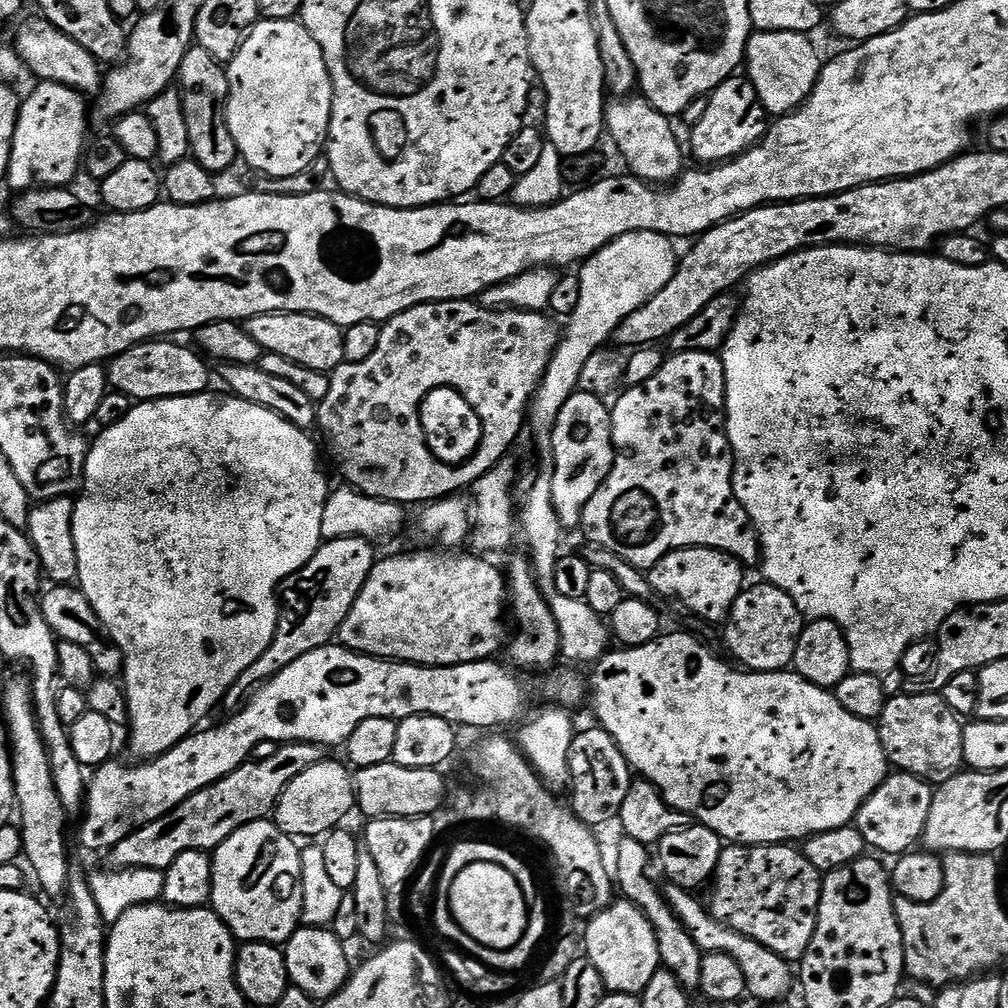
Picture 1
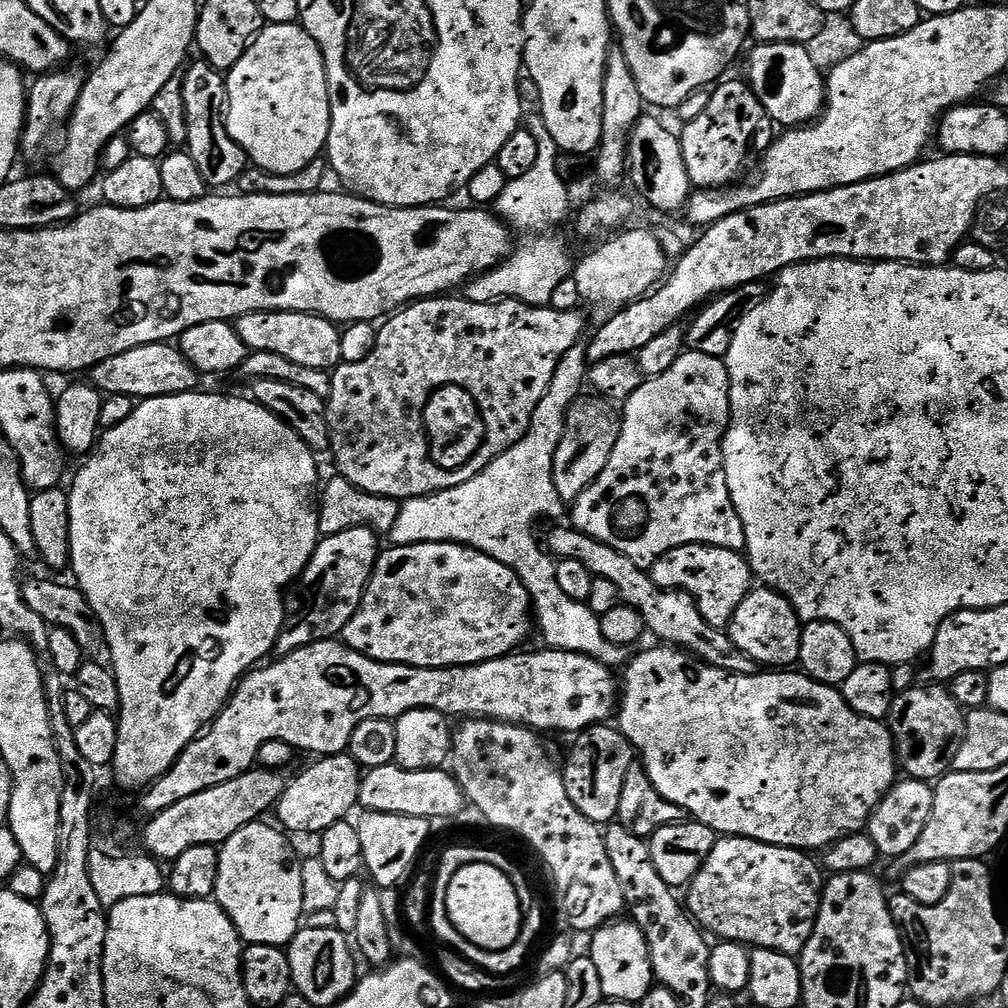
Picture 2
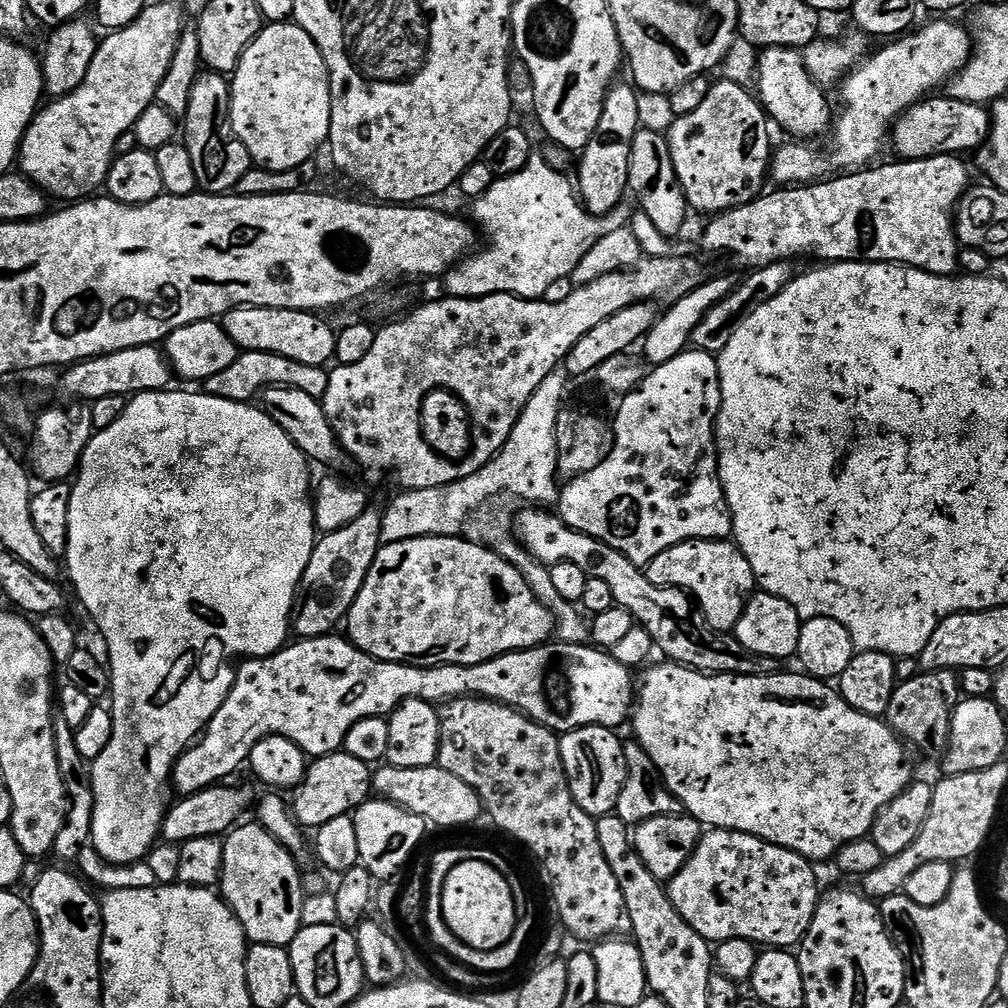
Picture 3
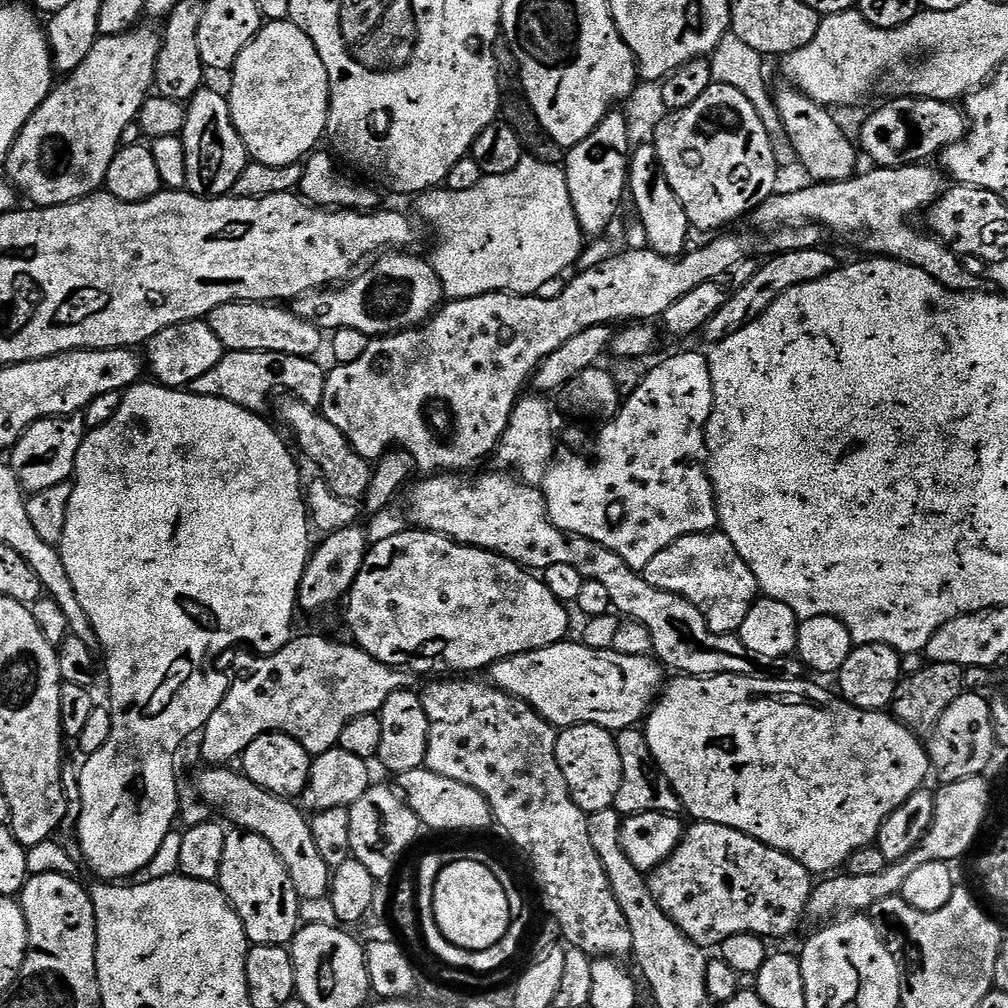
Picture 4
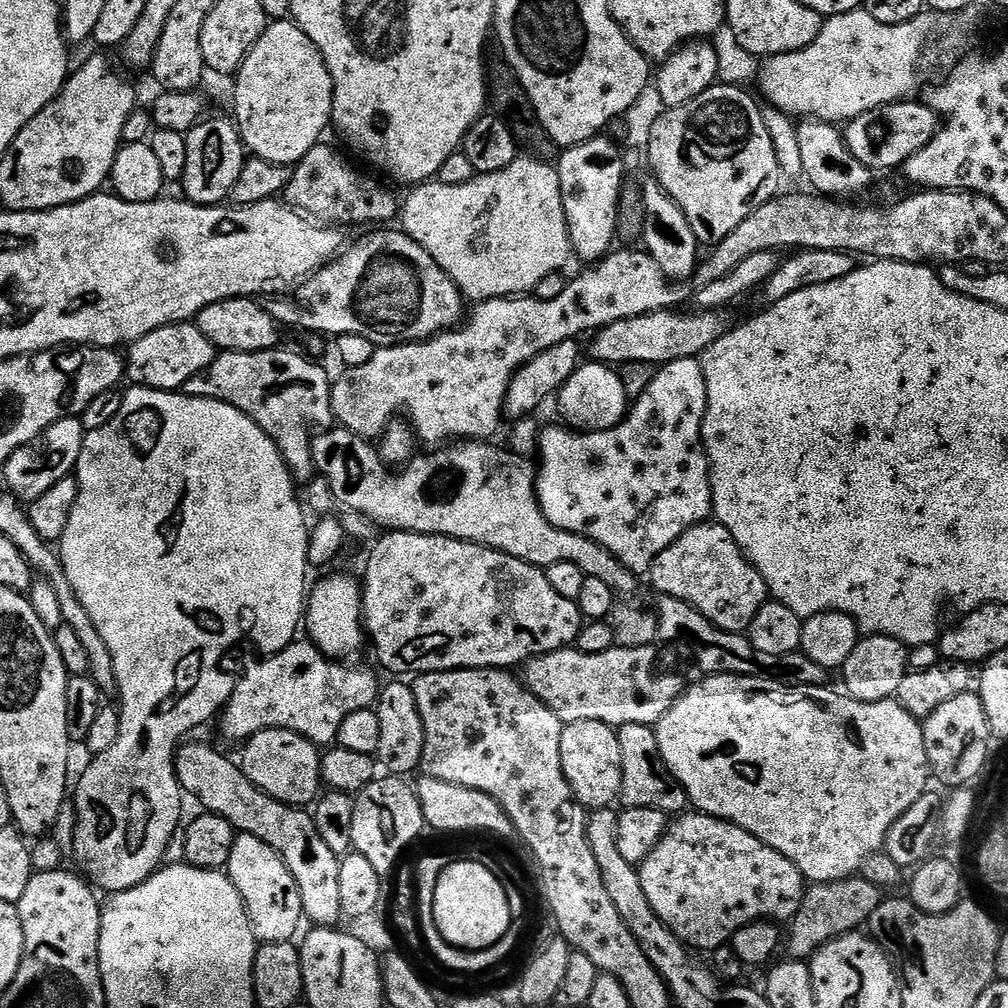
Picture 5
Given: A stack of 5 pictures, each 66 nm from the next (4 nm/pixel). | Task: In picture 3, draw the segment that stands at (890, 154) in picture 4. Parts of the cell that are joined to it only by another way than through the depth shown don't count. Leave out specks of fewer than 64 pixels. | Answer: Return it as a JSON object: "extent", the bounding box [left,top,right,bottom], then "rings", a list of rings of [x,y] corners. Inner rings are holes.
{"extent":[890,94,990,160],"rings":[[[947,94],[940,95],[925,98],[914,107],[906,109],[892,125],[890,144],[896,147],[895,155],[899,159],[921,160],[931,156],[965,154],[964,152],[972,154],[987,141],[990,114],[985,107],[965,100],[954,100]]]}

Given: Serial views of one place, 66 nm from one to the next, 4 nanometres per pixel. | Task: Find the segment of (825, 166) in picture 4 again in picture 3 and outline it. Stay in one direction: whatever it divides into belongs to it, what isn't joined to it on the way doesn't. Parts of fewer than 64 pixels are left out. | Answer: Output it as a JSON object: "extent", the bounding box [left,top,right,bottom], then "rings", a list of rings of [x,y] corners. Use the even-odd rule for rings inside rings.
{"extent":[755,48,834,138],"rings":[[[765,48],[759,53],[756,62],[755,91],[758,93],[760,107],[764,109],[769,121],[776,124],[792,138],[820,136],[829,131],[834,124],[834,108],[824,97],[825,89],[816,83],[804,66],[803,55],[795,48]]]}

